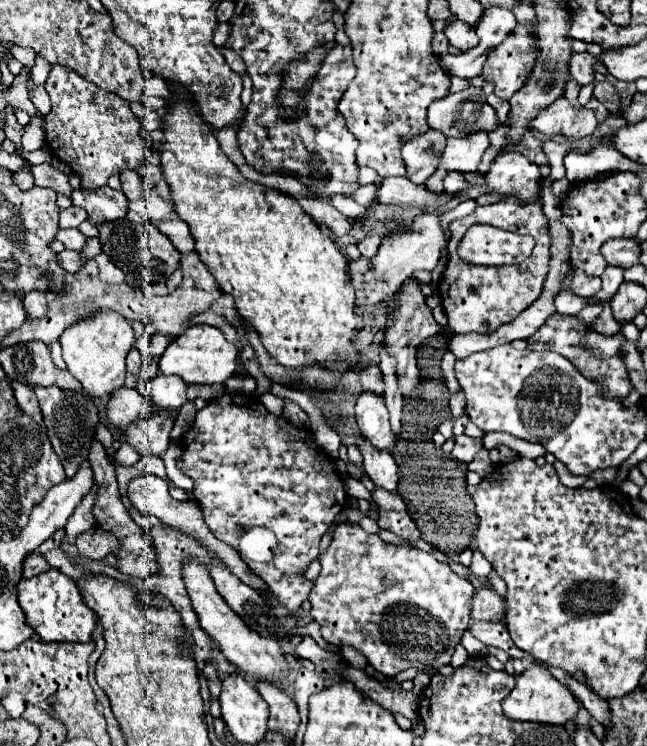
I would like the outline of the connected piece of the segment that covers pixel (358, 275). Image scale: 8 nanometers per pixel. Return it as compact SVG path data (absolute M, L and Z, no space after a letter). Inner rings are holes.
M426 212L422 216L416 216L408 230L392 234L388 240L384 240L378 248L378 254L374 258L358 258L350 262L350 278L356 290L356 304L378 304L386 300L406 278L410 278L416 270L428 270L432 272L438 264L440 250L446 246L446 236L440 224L438 212Z

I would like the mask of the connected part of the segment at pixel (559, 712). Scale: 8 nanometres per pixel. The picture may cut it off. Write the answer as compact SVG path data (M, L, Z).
M534 662L530 668L526 668L518 678L516 678L516 686L514 690L508 694L508 698L504 698L502 702L504 714L512 720L520 720L520 722L546 722L546 724L566 724L568 720L572 720L578 712L578 700L572 694L572 690L562 684L560 680L556 680L550 670L540 664Z

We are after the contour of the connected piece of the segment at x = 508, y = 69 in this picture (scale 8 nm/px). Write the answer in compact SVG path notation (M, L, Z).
M518 24L516 30L496 46L486 62L482 76L494 82L494 94L502 100L510 100L514 92L518 92L536 62L536 42L534 42L534 26Z

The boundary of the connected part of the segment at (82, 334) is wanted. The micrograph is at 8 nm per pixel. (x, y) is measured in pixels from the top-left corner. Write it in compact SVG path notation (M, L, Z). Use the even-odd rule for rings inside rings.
M106 310L92 320L80 320L60 336L60 344L68 372L82 384L86 394L102 398L124 386L126 354L134 346L134 330L120 314Z

